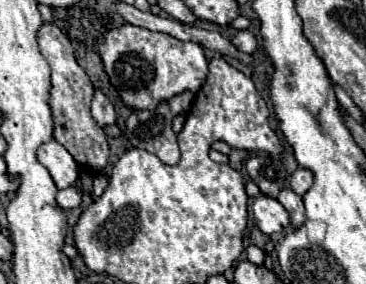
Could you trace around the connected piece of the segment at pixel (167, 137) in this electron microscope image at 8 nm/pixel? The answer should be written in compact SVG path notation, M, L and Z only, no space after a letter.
M182 93L160 103L156 111L134 111L126 121L126 139L134 147L154 153L160 161L176 165L180 159L180 149L176 133L172 131L172 119L186 113L192 99L192 93Z

